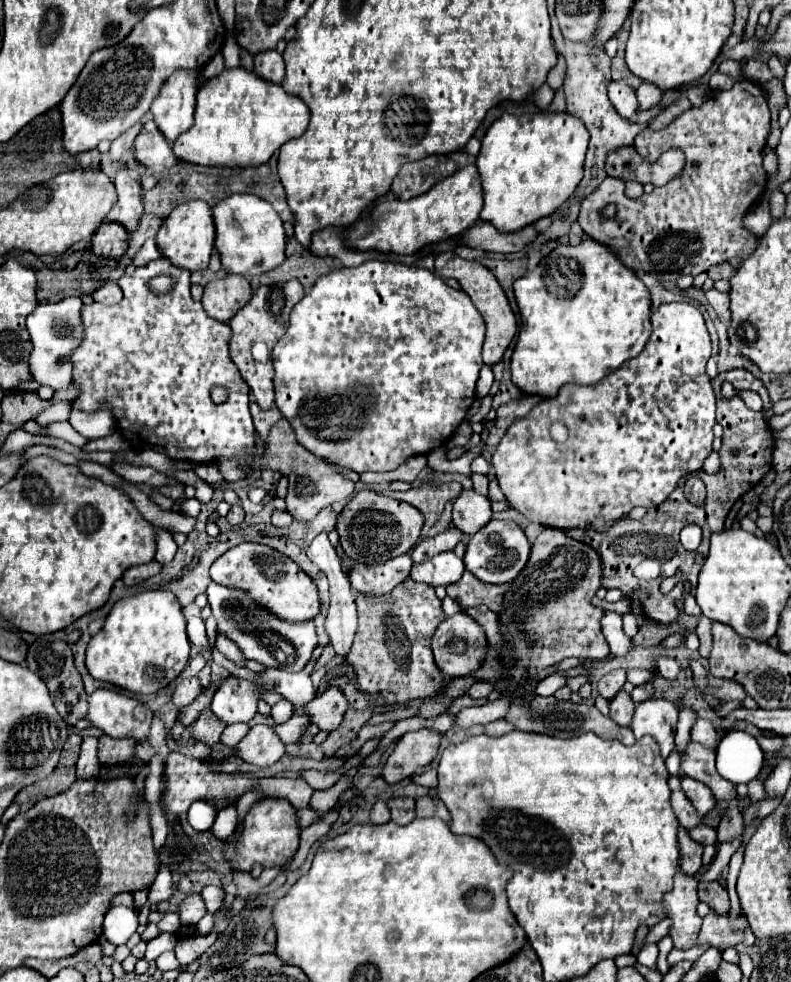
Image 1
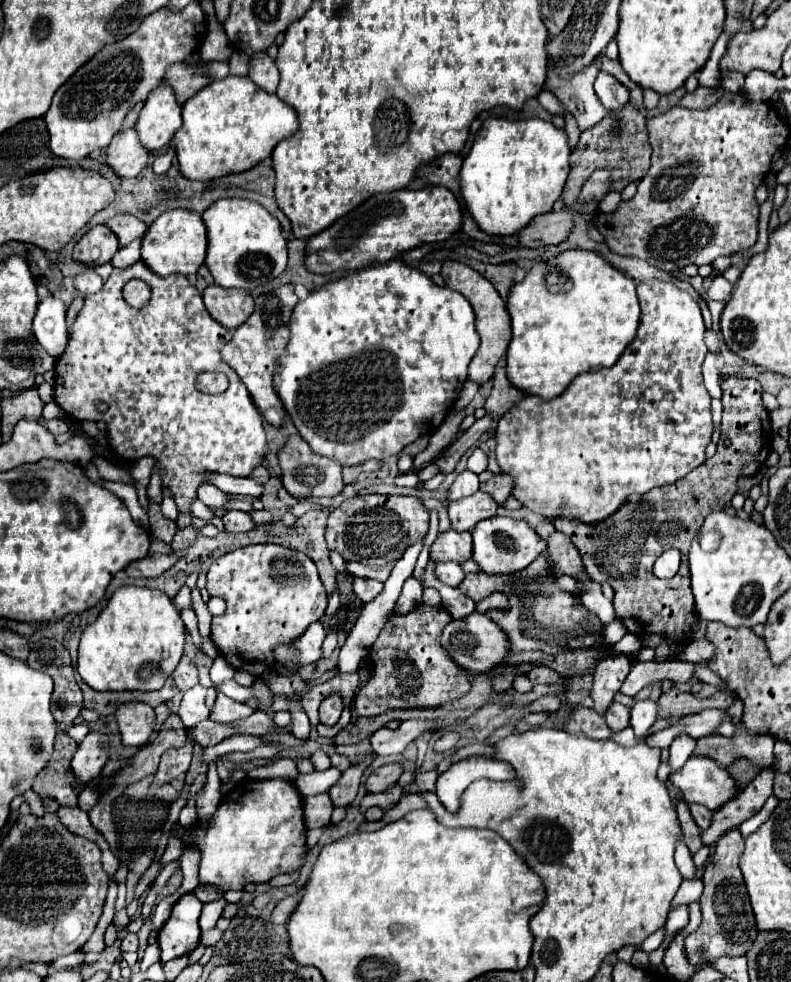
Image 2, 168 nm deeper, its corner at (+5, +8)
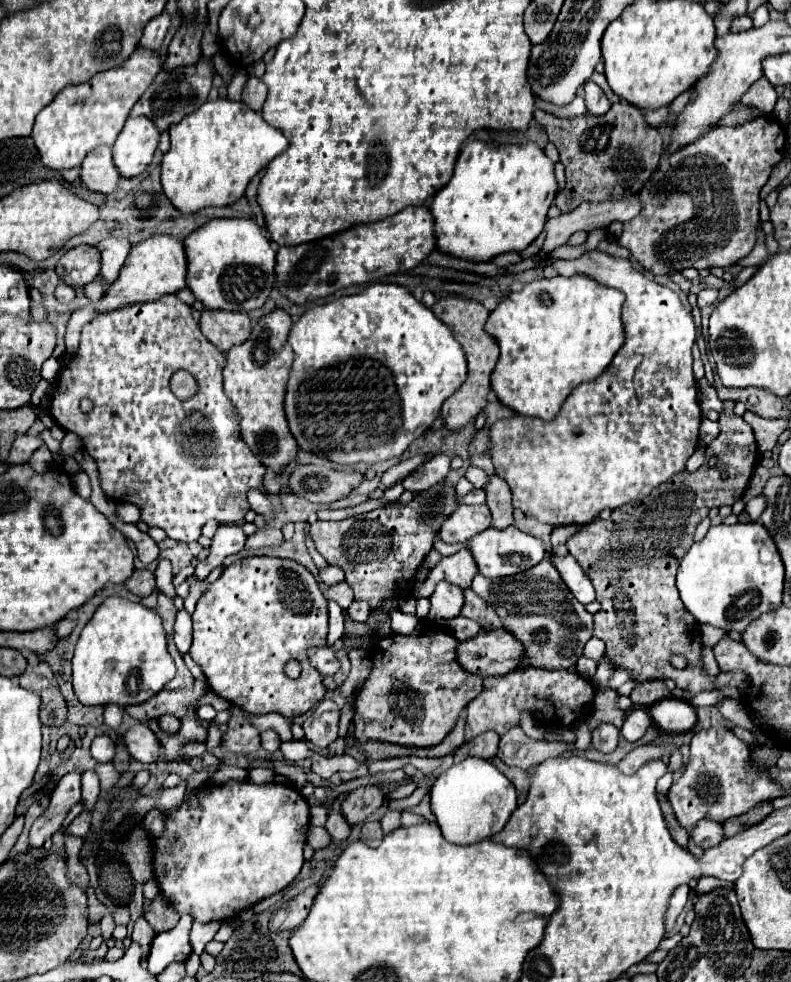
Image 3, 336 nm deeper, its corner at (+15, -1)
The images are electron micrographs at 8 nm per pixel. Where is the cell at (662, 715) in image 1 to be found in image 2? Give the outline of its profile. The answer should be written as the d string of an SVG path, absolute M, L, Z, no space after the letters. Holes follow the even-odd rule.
M636 701L630 709L630 727L636 737L642 739L650 733L650 727L658 721L658 703L656 701Z

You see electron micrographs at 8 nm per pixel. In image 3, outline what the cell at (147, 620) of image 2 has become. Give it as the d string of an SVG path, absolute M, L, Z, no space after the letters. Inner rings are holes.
M120 596L106 598L92 620L84 626L72 660L72 682L78 700L86 706L96 704L142 704L158 694L176 674L176 666L166 648L166 632L160 616Z

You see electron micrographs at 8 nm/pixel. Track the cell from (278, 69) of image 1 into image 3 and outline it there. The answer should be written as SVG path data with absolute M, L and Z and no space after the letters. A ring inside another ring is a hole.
M248 78L244 92L242 92L242 102L248 104L248 108L260 112L266 100L266 86L258 78Z

